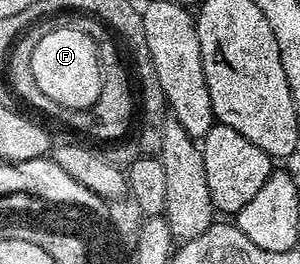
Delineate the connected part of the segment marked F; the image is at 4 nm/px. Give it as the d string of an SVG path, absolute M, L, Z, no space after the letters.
M57 28L37 42L37 48L33 48L32 58L33 80L37 80L37 88L49 96L57 104L61 104L70 110L88 110L101 96L101 80L103 79L103 67L99 64L99 49L95 46L94 40L77 32L72 28Z

